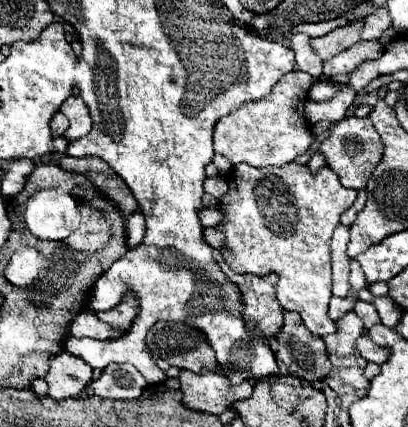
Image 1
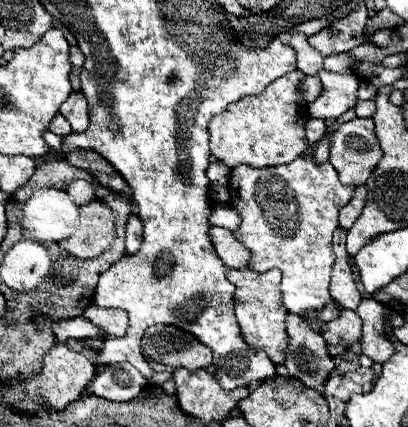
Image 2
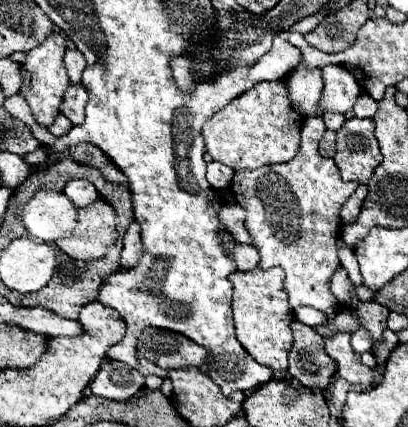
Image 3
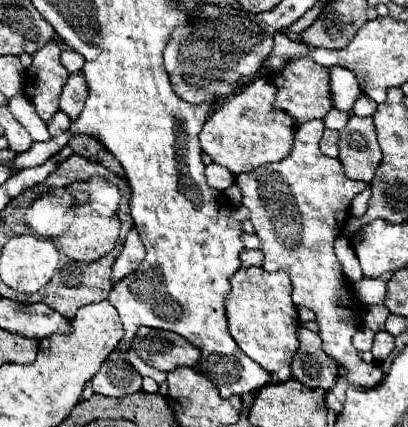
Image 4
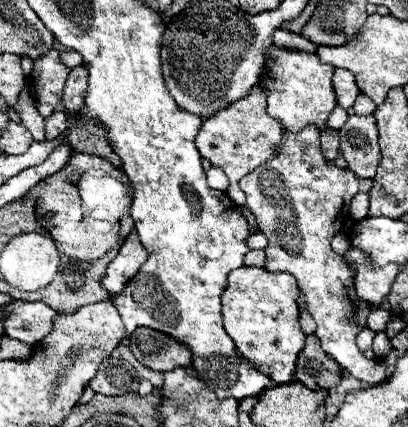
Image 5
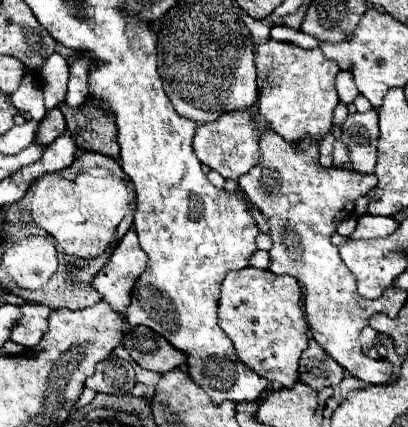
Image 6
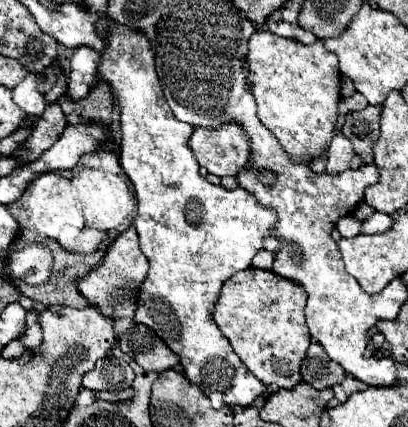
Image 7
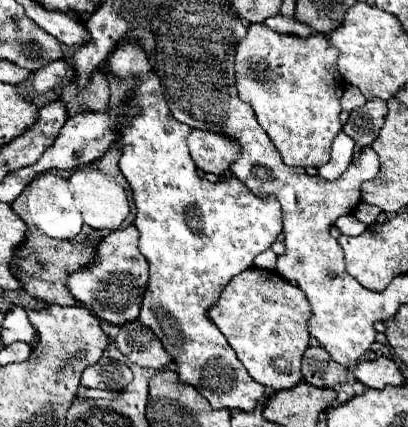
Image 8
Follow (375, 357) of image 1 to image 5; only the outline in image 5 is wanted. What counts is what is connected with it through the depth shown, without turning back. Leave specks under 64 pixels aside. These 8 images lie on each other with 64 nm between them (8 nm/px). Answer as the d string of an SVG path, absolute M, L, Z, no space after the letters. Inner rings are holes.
M382 308L372 310L370 316L368 316L368 328L374 330L374 332L386 330L388 322L390 322L390 312L388 312L388 310L382 310Z

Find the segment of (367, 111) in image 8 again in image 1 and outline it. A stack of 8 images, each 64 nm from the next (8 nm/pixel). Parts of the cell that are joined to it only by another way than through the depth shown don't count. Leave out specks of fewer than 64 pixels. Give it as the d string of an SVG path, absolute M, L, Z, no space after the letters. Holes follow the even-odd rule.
M352 116L352 118L344 118L332 128L330 136L322 142L320 152L326 156L326 164L338 174L342 186L362 190L366 188L376 164L382 158L382 140L370 118Z

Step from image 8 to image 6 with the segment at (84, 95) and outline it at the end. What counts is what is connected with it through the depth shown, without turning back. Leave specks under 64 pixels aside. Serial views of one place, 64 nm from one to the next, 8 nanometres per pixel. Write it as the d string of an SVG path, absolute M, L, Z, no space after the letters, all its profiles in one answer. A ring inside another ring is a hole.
M92 98L86 100L78 110L70 108L64 102L60 102L58 106L66 118L68 132L76 136L82 150L102 152L106 156L114 156L114 160L120 158L120 148L116 142L116 122L110 110L104 110Z

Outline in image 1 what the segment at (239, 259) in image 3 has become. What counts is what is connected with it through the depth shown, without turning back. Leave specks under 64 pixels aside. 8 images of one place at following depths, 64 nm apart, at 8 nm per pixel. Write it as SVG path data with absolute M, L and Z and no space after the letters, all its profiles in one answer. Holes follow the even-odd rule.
M206 228L204 230L204 236L206 236L206 242L216 248L216 250L222 250L224 248L224 234L218 230L218 228Z

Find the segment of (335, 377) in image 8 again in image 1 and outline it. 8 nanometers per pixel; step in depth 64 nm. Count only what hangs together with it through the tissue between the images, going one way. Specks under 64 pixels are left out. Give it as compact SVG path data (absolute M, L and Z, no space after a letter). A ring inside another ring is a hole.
M284 312L284 326L272 346L276 358L288 366L290 374L310 384L324 380L332 370L324 340L304 326L298 312Z

